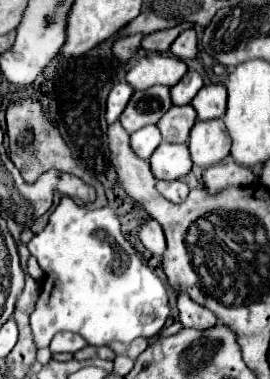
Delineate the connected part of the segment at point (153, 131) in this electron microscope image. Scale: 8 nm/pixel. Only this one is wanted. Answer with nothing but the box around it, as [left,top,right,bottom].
[130,126,162,160]

